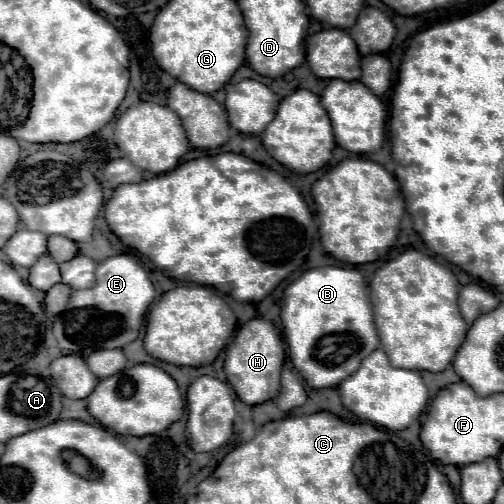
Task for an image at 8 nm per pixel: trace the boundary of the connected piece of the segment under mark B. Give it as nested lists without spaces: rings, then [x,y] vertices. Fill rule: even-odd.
[[[322,266],[304,272],[286,288],[280,318],[290,360],[312,388],[338,386],[380,344],[364,278],[350,266]]]

